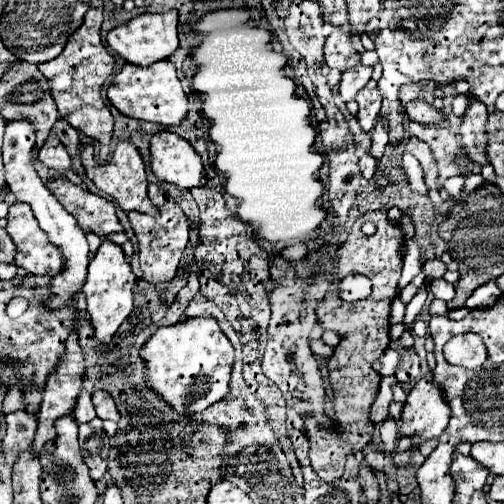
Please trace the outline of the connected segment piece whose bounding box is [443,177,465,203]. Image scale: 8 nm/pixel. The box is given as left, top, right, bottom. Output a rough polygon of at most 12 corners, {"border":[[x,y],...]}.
{"border":[[451,177],[443,183],[453,203],[463,189],[463,177]]}

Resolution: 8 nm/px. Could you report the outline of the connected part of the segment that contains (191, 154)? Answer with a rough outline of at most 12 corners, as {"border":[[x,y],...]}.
{"border":[[179,135],[151,139],[157,179],[191,189],[207,183],[199,153]]}

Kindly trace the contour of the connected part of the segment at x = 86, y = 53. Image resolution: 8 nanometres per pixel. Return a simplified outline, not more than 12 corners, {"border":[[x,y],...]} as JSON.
{"border":[[103,5],[63,53],[39,65],[59,115],[109,145],[101,87],[115,59],[101,43]]}

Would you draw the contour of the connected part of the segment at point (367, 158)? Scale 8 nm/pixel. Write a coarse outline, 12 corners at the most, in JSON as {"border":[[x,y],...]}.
{"border":[[367,153],[359,159],[365,179],[373,177],[377,160]]}

